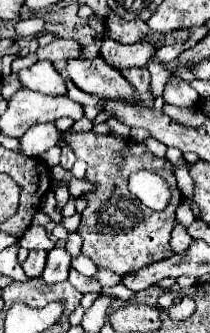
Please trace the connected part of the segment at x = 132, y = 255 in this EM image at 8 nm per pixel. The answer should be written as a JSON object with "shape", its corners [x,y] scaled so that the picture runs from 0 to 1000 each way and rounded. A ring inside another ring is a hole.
{"shape":[[[438,393],[371,399],[314,417],[324,435],[352,447],[371,477],[419,489],[419,514],[400,526],[410,544],[448,556],[448,568],[390,598],[410,604],[410,628],[381,640],[381,688],[371,706],[390,712],[390,760],[429,772],[467,802],[524,808],[562,826],[629,820],[676,808],[686,796],[724,796],[743,784],[819,772],[810,742],[810,700],[829,682],[829,634],[867,604],[857,574],[838,568],[829,508],[790,477],[733,471],[695,435],[581,417],[571,405],[457,405]],[[657,508],[714,508],[733,520],[781,520],[800,556],[819,556],[819,598],[781,634],[705,628],[610,574],[610,532]]]}

